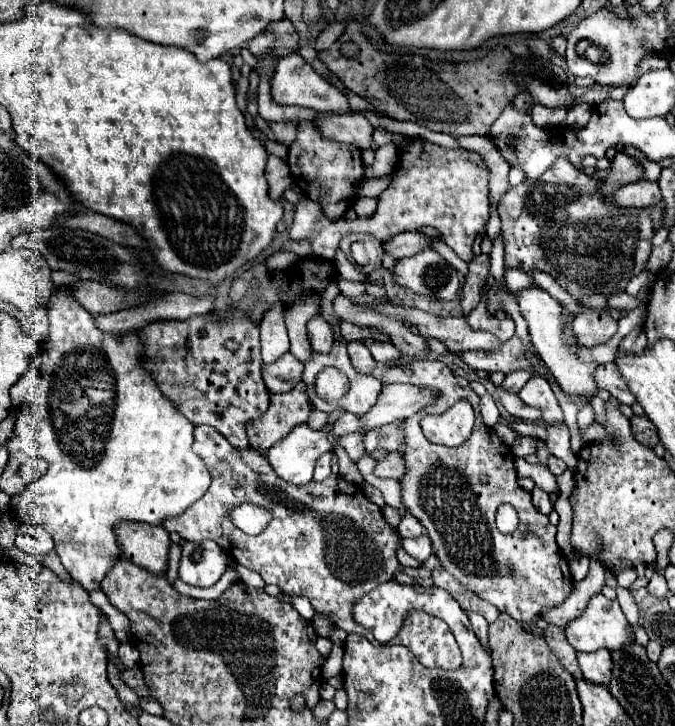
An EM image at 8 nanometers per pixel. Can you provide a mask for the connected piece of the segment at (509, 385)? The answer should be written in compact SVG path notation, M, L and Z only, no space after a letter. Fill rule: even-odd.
M516 371L516 373L508 373L502 381L502 387L506 391L512 391L512 393L518 393L520 387L532 377L532 373L526 373L526 371Z

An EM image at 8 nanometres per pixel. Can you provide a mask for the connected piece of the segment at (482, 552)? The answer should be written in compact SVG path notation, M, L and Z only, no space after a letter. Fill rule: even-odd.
M404 359L404 363L384 369L382 381L432 387L442 393L436 403L406 421L404 459L408 473L402 479L404 505L426 527L442 567L478 597L518 621L532 623L546 609L560 605L572 593L574 579L564 553L556 545L556 527L548 521L548 515L536 511L530 493L518 485L514 453L484 425L478 409L480 397L474 389L462 389L454 373L442 361ZM460 399L466 399L476 415L470 439L458 447L428 441L420 427L422 417L444 413ZM480 475L488 475L488 485L478 481ZM502 503L510 503L518 513L518 529L514 533L500 533L496 527L494 517ZM526 531L530 531L530 535L524 535Z

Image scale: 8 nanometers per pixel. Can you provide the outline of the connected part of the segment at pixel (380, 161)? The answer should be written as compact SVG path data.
M393 143L379 147L375 151L374 163L372 163L370 167L366 167L366 179L372 179L372 177L380 177L380 175L392 173L392 171L396 169L398 155L400 155L400 151Z

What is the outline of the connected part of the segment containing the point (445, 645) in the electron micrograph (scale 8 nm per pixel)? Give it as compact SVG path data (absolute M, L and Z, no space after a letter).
M426 613L408 615L400 633L388 644L408 647L424 667L458 669L462 663L458 643L446 623Z

